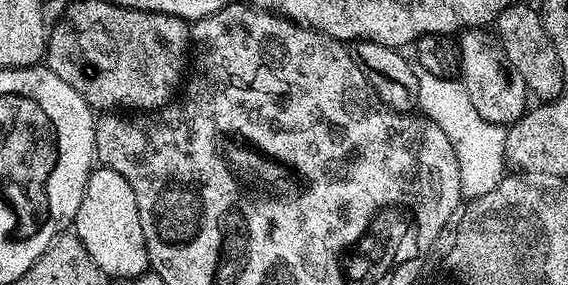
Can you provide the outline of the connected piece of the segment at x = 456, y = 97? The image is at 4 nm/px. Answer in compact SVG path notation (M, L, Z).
M417 69L417 109L424 116L430 117L439 127L439 131L443 131L443 135L447 135L459 165L462 198L472 199L487 195L487 191L495 191L495 187L507 173L506 126L487 123L487 119L483 119L483 115L475 111L460 80L431 75L431 71L422 69Z

